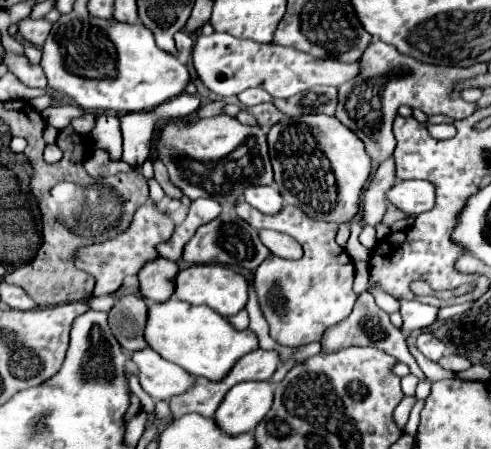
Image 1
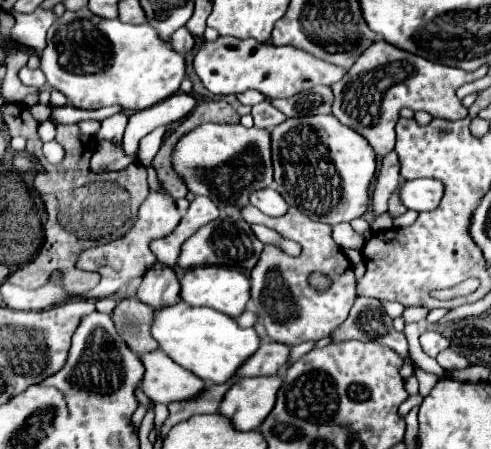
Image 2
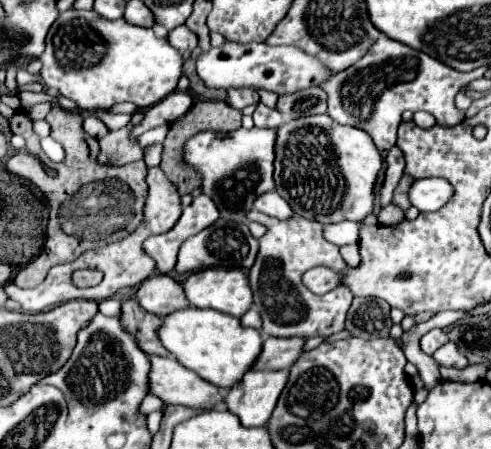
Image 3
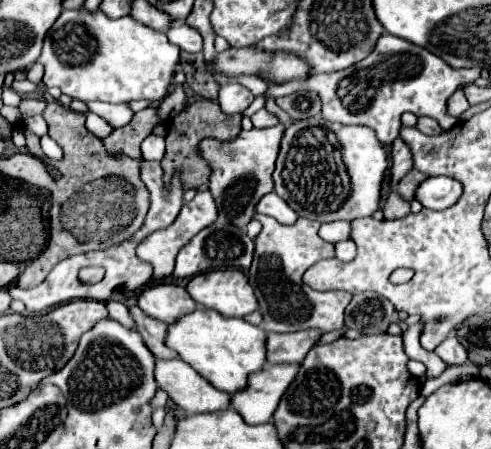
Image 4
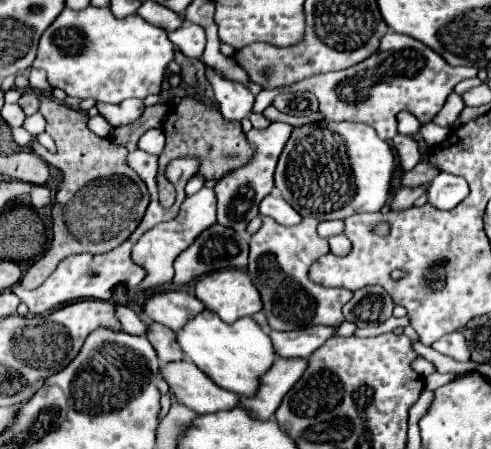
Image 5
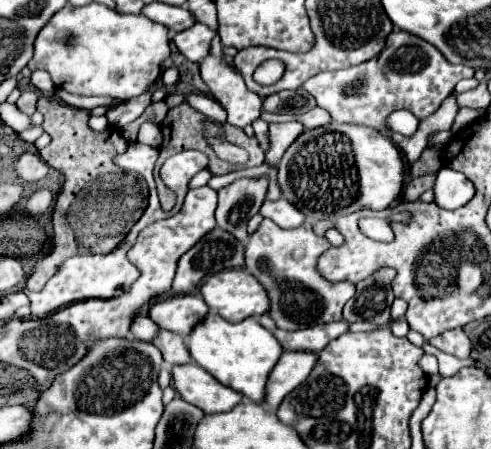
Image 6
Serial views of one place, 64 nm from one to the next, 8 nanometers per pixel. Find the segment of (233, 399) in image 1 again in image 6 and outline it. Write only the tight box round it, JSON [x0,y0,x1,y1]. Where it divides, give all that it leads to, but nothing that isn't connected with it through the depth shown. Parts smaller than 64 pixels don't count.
[262,352,316,412]

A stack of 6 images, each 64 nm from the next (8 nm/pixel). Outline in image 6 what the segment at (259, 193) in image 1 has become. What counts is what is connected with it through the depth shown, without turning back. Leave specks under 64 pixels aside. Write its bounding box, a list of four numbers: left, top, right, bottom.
[260,200,304,228]

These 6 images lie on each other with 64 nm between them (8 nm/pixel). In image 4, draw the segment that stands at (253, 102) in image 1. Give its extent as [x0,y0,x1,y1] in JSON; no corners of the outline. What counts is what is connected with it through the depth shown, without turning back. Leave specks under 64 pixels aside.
[218,84,254,114]

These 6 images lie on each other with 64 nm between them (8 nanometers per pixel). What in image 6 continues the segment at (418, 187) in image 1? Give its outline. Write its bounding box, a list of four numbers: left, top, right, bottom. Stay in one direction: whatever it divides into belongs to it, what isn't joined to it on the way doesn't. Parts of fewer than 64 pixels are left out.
[434,168,474,210]

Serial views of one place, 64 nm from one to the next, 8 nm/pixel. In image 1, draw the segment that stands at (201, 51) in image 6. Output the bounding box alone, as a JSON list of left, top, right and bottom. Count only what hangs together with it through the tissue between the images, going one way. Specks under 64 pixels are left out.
[174,30,194,60]

